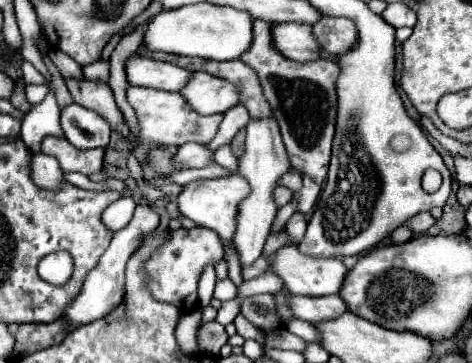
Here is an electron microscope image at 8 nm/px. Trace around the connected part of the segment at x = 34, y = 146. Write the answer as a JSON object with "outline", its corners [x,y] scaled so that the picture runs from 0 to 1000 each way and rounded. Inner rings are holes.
{"outline":[[[110,240],[97,273],[72,289],[47,333],[47,388],[68,421],[85,421],[85,394],[102,372],[136,377],[136,361],[127,350],[127,295],[119,284]]]}

